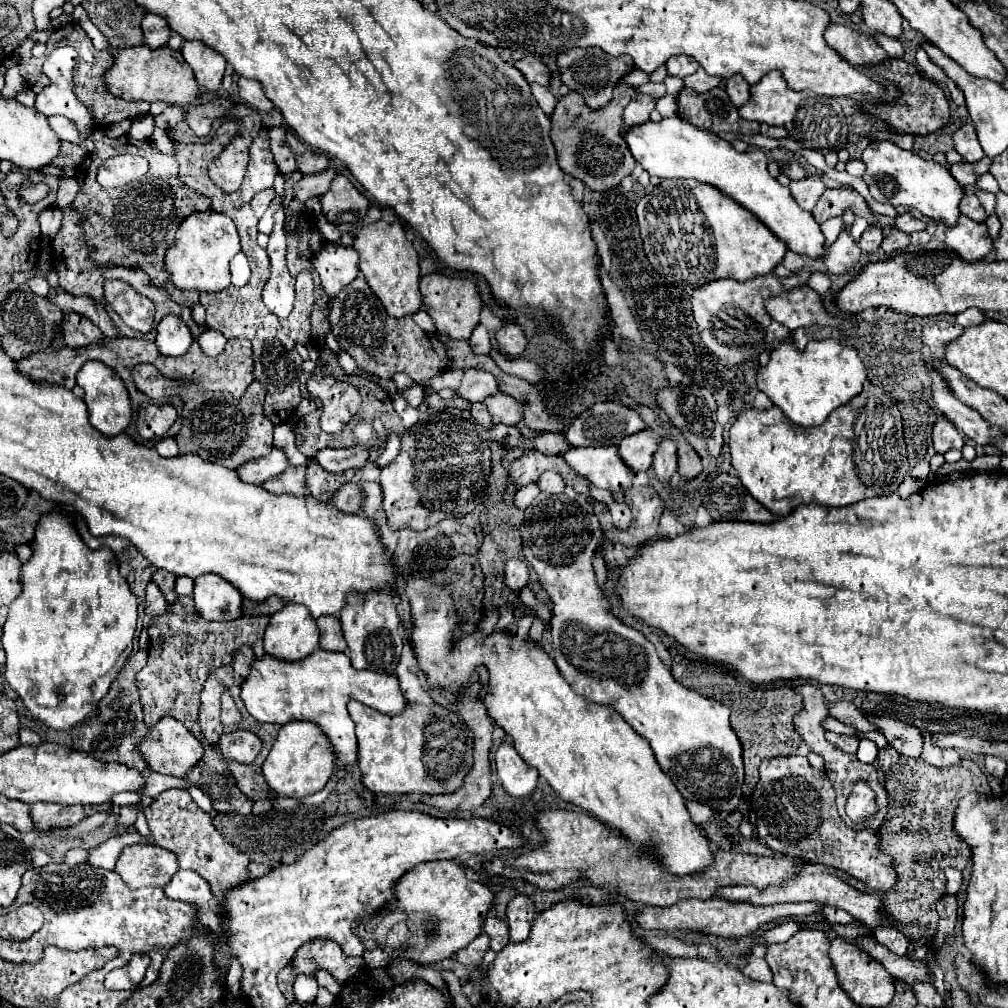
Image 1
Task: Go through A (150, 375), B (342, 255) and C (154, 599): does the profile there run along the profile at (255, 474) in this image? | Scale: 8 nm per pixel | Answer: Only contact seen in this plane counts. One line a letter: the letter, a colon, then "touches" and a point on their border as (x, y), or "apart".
A: touches (255, 459)
B: apart
C: apart

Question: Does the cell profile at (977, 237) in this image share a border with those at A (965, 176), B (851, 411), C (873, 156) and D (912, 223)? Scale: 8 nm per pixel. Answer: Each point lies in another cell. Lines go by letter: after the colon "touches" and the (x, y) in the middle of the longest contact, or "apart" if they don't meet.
A: apart
B: apart
C: touches (955, 223)
D: apart

